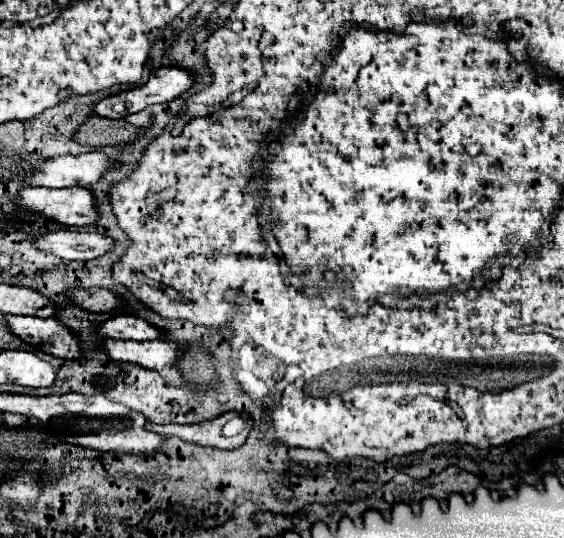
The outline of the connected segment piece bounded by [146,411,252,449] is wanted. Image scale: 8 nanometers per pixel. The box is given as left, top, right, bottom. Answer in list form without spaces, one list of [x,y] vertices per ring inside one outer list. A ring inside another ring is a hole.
[[[228,411],[216,419],[210,421],[202,421],[202,423],[194,423],[194,425],[156,425],[156,423],[146,423],[148,431],[154,431],[162,437],[170,437],[176,435],[184,441],[190,443],[198,443],[198,445],[208,445],[208,447],[218,447],[218,449],[236,449],[244,443],[244,439],[248,437],[250,429],[252,429],[252,419],[250,415],[244,415],[244,427],[242,431],[238,431],[238,435],[234,437],[226,437],[224,435],[224,425],[238,417],[236,411]]]

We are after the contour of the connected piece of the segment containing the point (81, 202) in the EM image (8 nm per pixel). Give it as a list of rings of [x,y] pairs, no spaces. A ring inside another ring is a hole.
[[[28,187],[18,195],[18,205],[46,215],[62,225],[92,225],[98,219],[96,197],[90,189]]]

